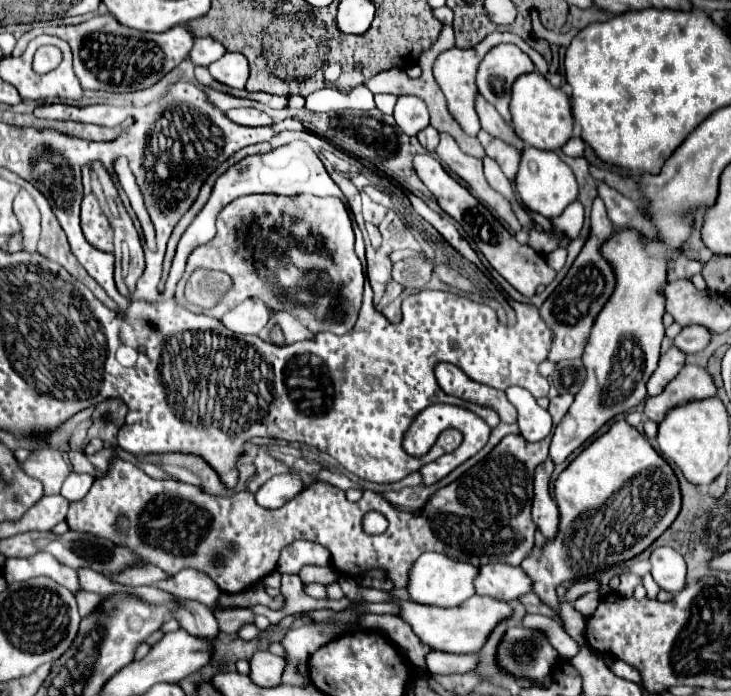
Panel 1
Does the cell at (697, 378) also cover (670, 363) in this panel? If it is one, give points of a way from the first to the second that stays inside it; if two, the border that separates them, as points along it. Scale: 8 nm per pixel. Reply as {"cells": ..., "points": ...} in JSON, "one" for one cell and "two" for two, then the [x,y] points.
{"cells":"two","points":[[648,396],[662,393],[663,389],[675,379],[679,371],[688,362]]}

